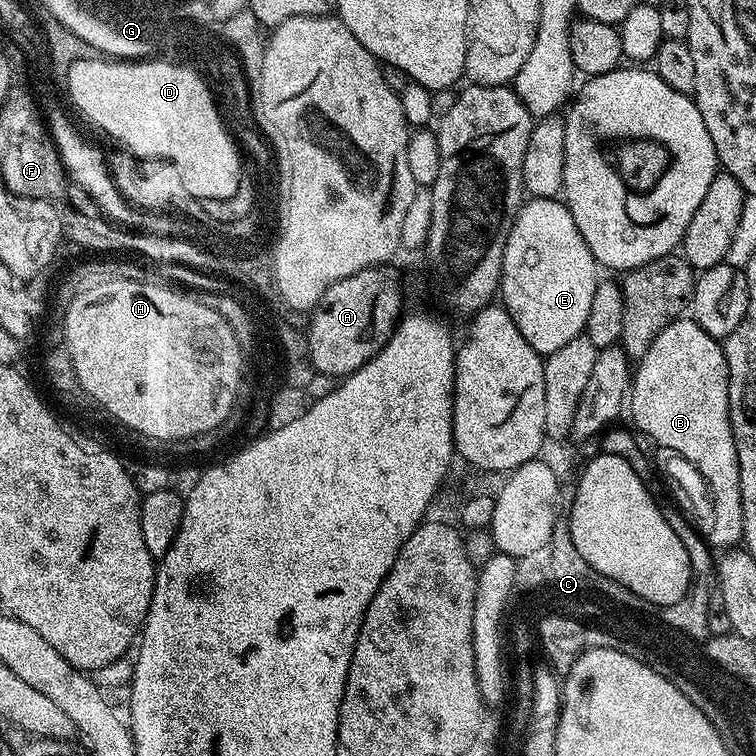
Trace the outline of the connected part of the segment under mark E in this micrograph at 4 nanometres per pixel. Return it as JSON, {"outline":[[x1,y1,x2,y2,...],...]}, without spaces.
{"outline":[[532,198,521,207,506,238,498,296,504,299,502,307,514,318,514,326,522,330,522,338,541,357,562,350,566,342,583,333,598,283,596,271,594,254,578,234,567,203,556,198]]}

